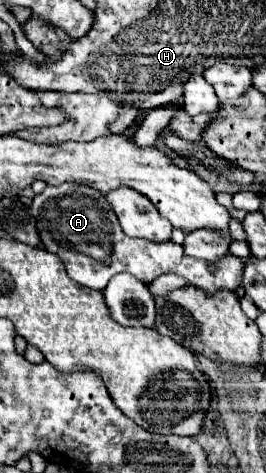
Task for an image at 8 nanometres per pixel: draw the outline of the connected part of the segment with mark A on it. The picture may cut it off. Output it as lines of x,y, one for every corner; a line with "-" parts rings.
63,183
57,187
47,185
45,191
33,199
33,209
37,211
37,227
43,247
49,253
59,255
67,267
67,275
87,289
103,291
109,279
117,273
131,273
143,283
151,283
163,273
175,273
187,277
189,285
203,289
207,295
213,295
219,289
229,289
233,293
239,289
243,275
241,259
225,257
217,261
217,269
211,273
205,261
185,255
183,247
173,241
155,243
127,237
103,193
93,187
81,183

